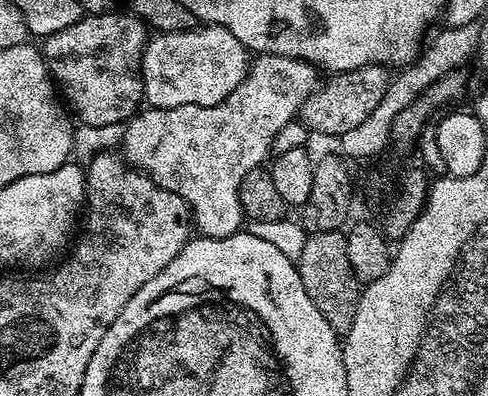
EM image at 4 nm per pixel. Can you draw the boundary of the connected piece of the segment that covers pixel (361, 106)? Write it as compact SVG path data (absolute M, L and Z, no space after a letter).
M365 65L353 69L351 73L336 73L329 78L331 81L319 84L318 88L304 99L298 109L298 117L311 134L323 133L326 137L337 138L339 135L352 131L352 127L360 127L368 115L376 109L376 103L384 97L392 80L392 73L384 65Z

